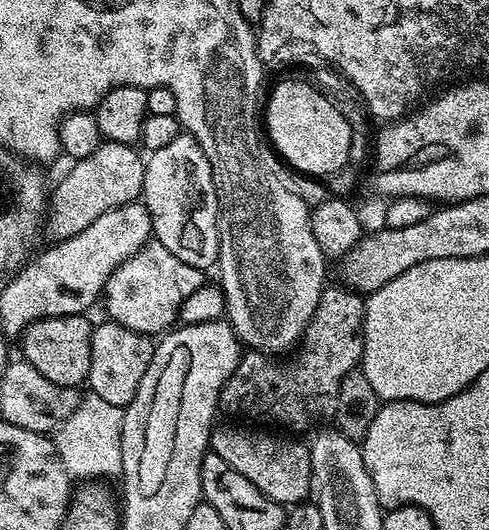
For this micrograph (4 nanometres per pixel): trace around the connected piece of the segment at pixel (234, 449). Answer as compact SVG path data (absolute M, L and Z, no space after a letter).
M219 428L213 432L213 450L237 474L249 478L261 494L273 502L284 506L302 504L312 491L311 450L299 440L286 440L283 436L274 436L271 432L250 432L247 428Z

